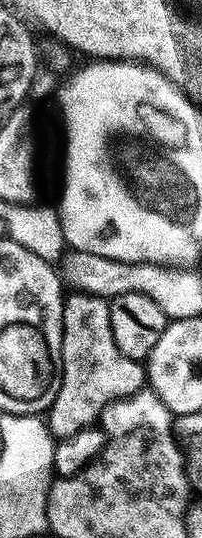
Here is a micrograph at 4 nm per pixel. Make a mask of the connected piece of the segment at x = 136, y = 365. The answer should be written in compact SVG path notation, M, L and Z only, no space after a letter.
M77 292L65 296L62 327L62 383L46 414L48 430L56 439L93 428L107 405L140 392L146 385L145 366L130 355L122 355L118 343L114 343L105 298Z

